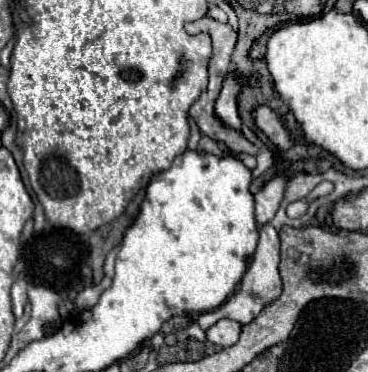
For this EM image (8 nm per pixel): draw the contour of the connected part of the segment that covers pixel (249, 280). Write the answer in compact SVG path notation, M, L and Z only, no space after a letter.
M262 225L254 259L250 261L250 267L242 277L242 289L236 295L232 295L230 299L226 299L218 309L202 313L198 317L198 325L214 325L216 321L220 321L224 317L238 321L238 323L250 323L262 311L262 307L268 305L270 301L274 301L282 291L282 283L280 283L280 275L278 275L278 261L280 261L278 231L272 225Z

